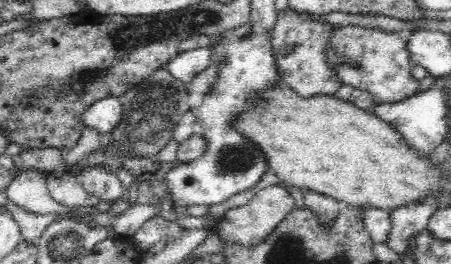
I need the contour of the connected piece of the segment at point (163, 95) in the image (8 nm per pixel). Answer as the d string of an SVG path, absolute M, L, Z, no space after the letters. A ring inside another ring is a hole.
M164 67L139 81L123 96L118 96L122 103L122 117L116 129L109 133L110 145L102 149L102 161L96 161L94 165L103 165L112 172L124 166L124 169L132 169L131 174L135 177L144 165L152 166L148 157L156 155L168 143L182 115L191 109L188 106L188 94L185 83L172 77ZM143 157L147 157L146 161Z

